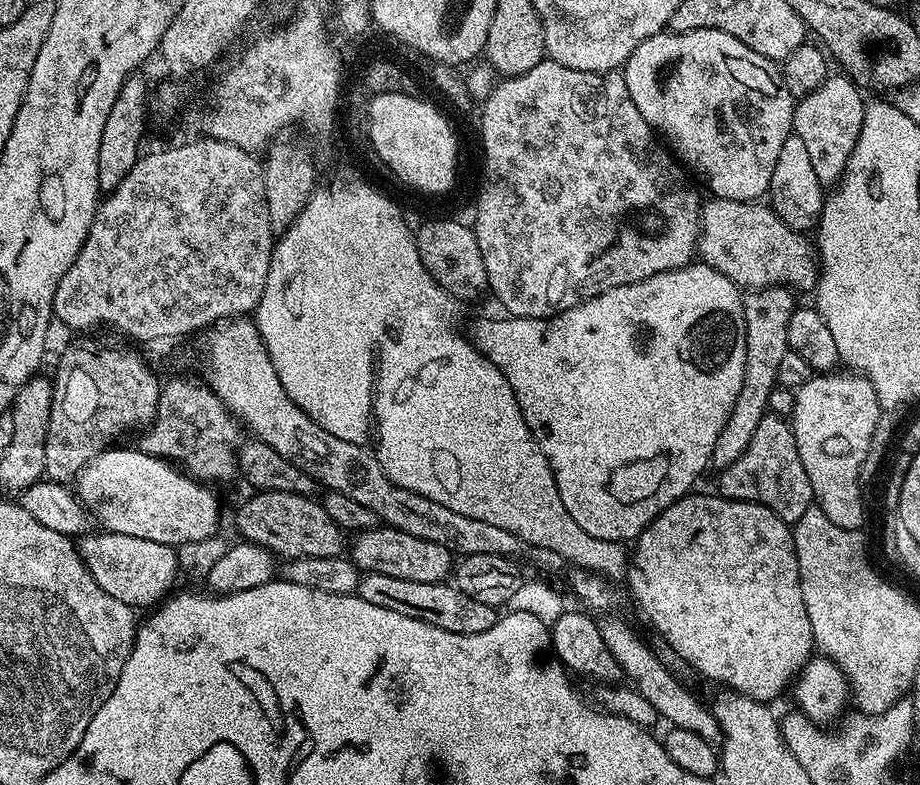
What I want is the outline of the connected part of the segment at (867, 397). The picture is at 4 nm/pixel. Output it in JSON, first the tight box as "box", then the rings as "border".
{"box":[790,370,882,531],"border":[[[855,370],[840,371],[814,374],[802,387],[795,389],[796,401],[790,423],[794,442],[798,446],[798,458],[802,458],[802,466],[806,466],[806,478],[810,478],[814,504],[836,526],[854,531],[865,527],[860,471],[862,462],[866,462],[866,454],[870,450],[870,442],[874,438],[874,430],[878,426],[882,409],[878,402],[878,394],[874,394],[872,384],[865,376],[861,376]]]}

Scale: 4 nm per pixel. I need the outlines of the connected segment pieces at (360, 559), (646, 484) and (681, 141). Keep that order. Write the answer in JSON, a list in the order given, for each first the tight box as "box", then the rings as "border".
[{"box":[350,526,454,584],"border":[[[377,526],[355,533],[350,540],[350,559],[361,573],[390,574],[390,578],[406,578],[410,582],[438,584],[449,579],[454,568],[453,553],[438,542],[426,542],[426,538],[414,538],[397,528]]]},{"box":[470,262,746,542],"border":[[[693,262],[685,266],[685,268],[675,268],[674,270],[666,270],[662,274],[654,274],[645,280],[639,280],[633,284],[626,286],[618,286],[611,288],[605,292],[600,292],[597,296],[590,300],[584,300],[580,304],[575,304],[570,310],[559,312],[556,316],[550,316],[547,320],[531,320],[530,318],[503,318],[504,320],[476,320],[472,324],[472,332],[470,331],[470,339],[476,345],[477,350],[482,353],[487,360],[494,362],[494,366],[498,366],[502,370],[502,374],[506,378],[506,382],[510,382],[510,386],[514,390],[514,394],[518,398],[518,406],[522,410],[522,414],[526,418],[526,426],[532,431],[532,436],[538,442],[538,446],[546,454],[548,464],[552,467],[552,473],[556,475],[556,485],[558,486],[558,494],[562,498],[562,506],[566,506],[566,510],[570,514],[570,518],[574,518],[574,522],[578,522],[578,526],[582,526],[582,530],[586,530],[586,534],[590,534],[599,540],[618,540],[621,542],[635,541],[637,536],[644,533],[644,528],[654,518],[658,518],[658,514],[662,514],[662,510],[666,510],[674,501],[681,500],[683,496],[689,495],[693,491],[692,488],[696,484],[696,479],[700,476],[700,471],[705,467],[709,467],[712,459],[712,451],[714,450],[714,442],[718,442],[718,434],[722,434],[722,426],[726,426],[726,418],[730,418],[730,414],[734,410],[734,402],[738,402],[738,390],[742,390],[744,385],[744,355],[746,354],[746,338],[744,337],[744,301],[742,299],[741,289],[736,287],[734,282],[730,282],[730,278],[726,278],[722,274],[718,274],[718,270],[714,270],[710,265],[703,262]]]},{"box":[622,28,794,202],"border":[[[717,28],[714,30],[690,30],[689,32],[665,30],[657,36],[646,38],[646,42],[642,42],[638,46],[638,50],[634,50],[634,54],[630,54],[630,58],[622,66],[622,75],[630,90],[630,98],[634,98],[634,106],[638,106],[638,114],[642,114],[642,118],[646,118],[646,122],[652,129],[658,130],[659,135],[666,141],[667,147],[683,161],[689,173],[695,174],[697,172],[704,179],[705,186],[712,191],[711,195],[715,199],[756,202],[768,191],[770,178],[774,174],[774,162],[778,162],[778,153],[782,150],[782,142],[786,142],[786,138],[793,135],[794,99],[785,88],[781,77],[775,71],[772,73],[768,68],[771,68],[770,61],[762,54],[754,54],[754,50],[750,50],[750,46],[738,42],[738,38]]]}]

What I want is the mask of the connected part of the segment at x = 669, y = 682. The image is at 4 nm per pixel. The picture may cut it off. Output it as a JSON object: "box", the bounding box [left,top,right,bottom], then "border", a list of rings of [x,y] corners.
{"box":[599,614,721,742],"border":[[[608,614],[599,621],[600,633],[614,658],[620,663],[620,671],[625,677],[629,676],[636,691],[654,706],[657,717],[661,721],[669,720],[667,723],[674,728],[682,730],[694,730],[706,740],[713,742],[721,739],[720,727],[714,718],[711,707],[704,705],[686,688],[680,685],[679,680],[672,674],[671,670],[627,628],[620,620],[615,620],[615,615]]]}

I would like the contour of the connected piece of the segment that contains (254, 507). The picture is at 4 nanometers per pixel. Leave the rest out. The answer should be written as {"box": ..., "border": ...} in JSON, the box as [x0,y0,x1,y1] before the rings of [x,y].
{"box":[236,491,345,560],"border":[[[257,491],[252,495],[256,496],[250,497],[236,512],[236,528],[247,543],[262,546],[277,557],[288,560],[330,558],[345,551],[345,529],[338,527],[334,518],[326,514],[319,499],[300,496],[297,492]]]}

